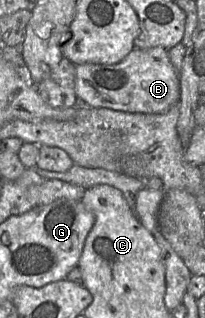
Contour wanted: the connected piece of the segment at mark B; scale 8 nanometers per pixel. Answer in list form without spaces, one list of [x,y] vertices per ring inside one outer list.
[[[135,47],[124,60],[116,64],[76,65],[75,92],[79,101],[93,108],[163,114],[179,103],[180,74],[171,63],[168,50],[162,47]]]

